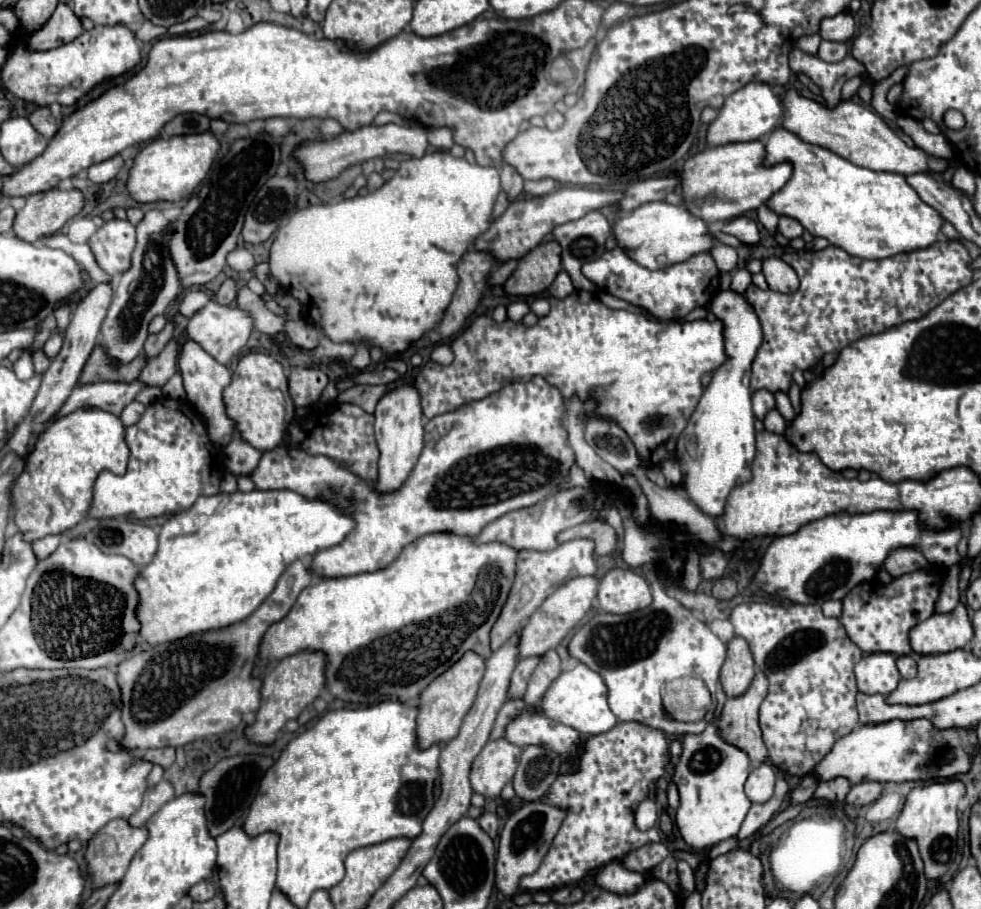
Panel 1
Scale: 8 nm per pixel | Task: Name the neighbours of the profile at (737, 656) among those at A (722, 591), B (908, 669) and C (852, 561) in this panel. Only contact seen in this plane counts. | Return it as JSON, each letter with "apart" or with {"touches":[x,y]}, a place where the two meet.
{"A":"apart","B":"apart","C":"apart"}

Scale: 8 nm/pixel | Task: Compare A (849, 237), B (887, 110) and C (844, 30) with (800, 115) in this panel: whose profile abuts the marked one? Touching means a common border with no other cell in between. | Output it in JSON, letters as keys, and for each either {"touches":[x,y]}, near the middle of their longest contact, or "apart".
{"A":{"touches":[839,154]},"B":{"touches":[879,114]},"C":"apart"}

